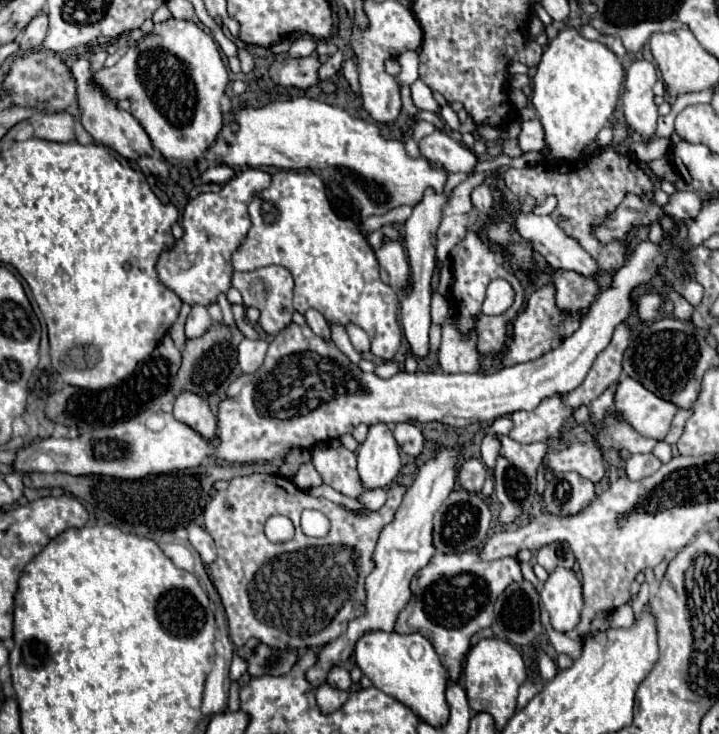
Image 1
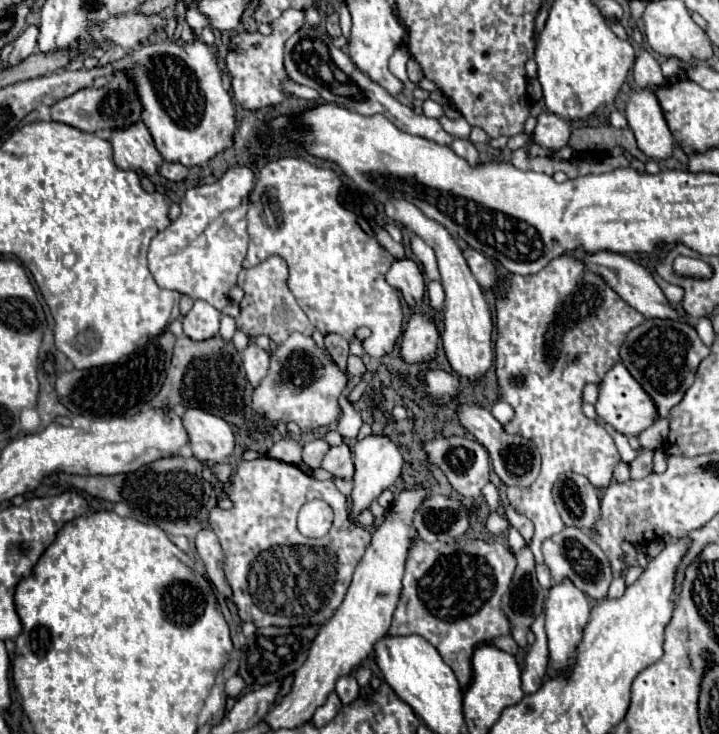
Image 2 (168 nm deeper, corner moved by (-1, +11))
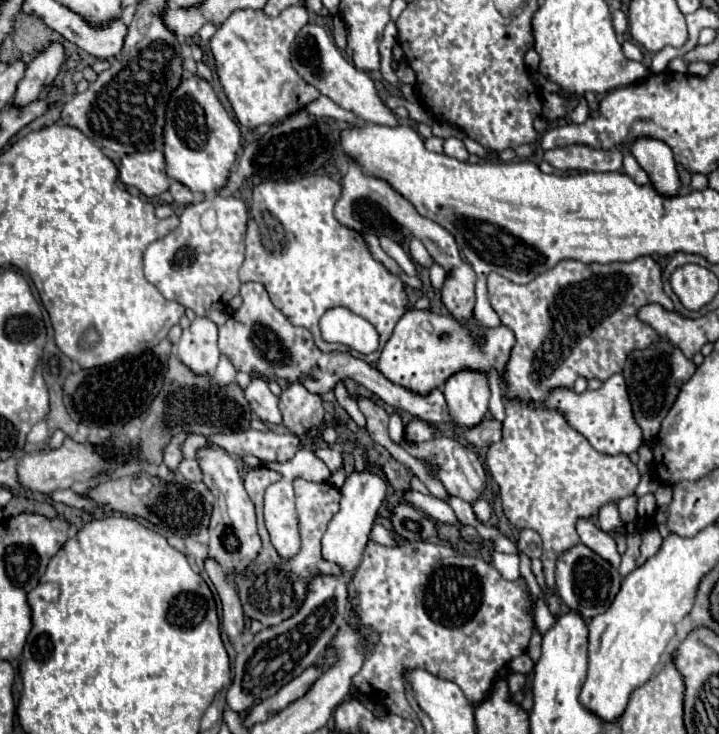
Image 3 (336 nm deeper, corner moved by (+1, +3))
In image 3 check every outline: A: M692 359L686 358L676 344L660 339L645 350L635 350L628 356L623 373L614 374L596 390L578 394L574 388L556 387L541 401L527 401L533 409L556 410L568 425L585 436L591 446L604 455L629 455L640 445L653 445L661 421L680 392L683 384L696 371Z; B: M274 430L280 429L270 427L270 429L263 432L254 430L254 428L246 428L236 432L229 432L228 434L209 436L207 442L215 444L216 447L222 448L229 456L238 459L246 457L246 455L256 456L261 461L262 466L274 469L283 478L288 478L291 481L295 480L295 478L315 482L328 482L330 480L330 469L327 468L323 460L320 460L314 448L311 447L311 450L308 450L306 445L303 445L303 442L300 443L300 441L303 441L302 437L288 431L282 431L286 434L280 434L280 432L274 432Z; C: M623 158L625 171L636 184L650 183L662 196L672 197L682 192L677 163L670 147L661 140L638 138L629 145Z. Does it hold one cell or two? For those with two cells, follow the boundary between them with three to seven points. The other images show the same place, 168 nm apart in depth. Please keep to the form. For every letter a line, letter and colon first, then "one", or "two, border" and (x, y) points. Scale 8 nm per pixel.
A: two, border (623, 373), (622, 377), (633, 419), (642, 433), (643, 442)
B: two, border (303, 445), (292, 457), (285, 461), (261, 462)
C: two, border (627, 151), (647, 175), (649, 182)

